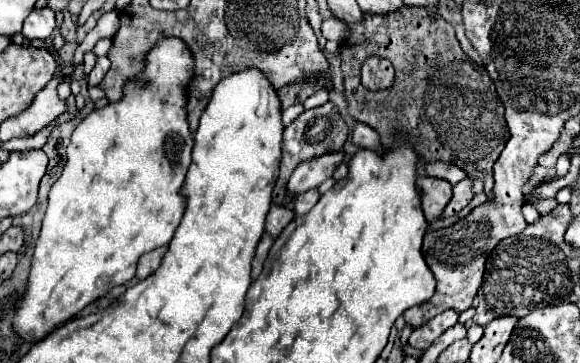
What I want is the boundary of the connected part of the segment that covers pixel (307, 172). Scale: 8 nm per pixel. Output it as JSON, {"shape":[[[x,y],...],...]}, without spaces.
{"shape":[[[344,149],[336,151],[336,153],[320,155],[316,159],[310,159],[306,163],[302,163],[300,167],[296,167],[296,171],[288,179],[290,191],[304,193],[304,191],[308,191],[312,187],[318,187],[328,177],[332,177],[334,169],[342,163],[342,159],[344,159]]]}

